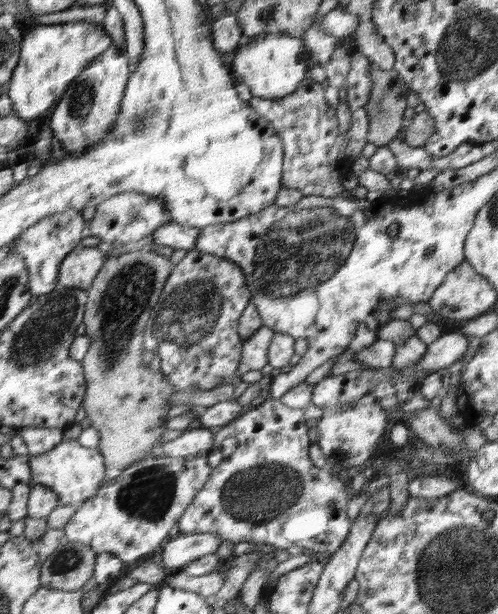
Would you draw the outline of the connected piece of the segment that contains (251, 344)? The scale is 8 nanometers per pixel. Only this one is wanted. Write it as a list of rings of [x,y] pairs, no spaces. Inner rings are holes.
[[[262,326],[243,341],[243,355],[240,360],[240,366],[235,373],[235,379],[240,382],[240,377],[248,371],[264,369],[266,365],[266,351],[270,351],[272,338],[275,337],[275,331],[271,327]]]

